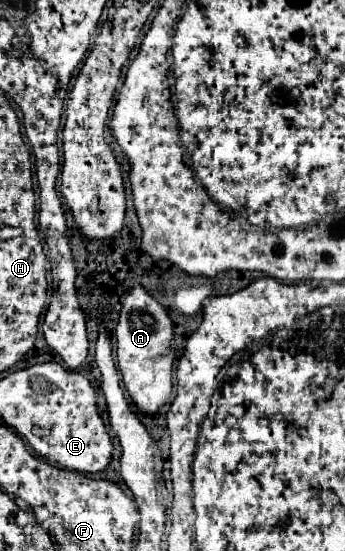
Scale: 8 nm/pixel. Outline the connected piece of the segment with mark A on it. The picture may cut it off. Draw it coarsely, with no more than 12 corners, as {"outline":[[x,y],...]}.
{"outline":[[141,286],[125,296],[117,364],[133,404],[173,390],[169,314]]}

